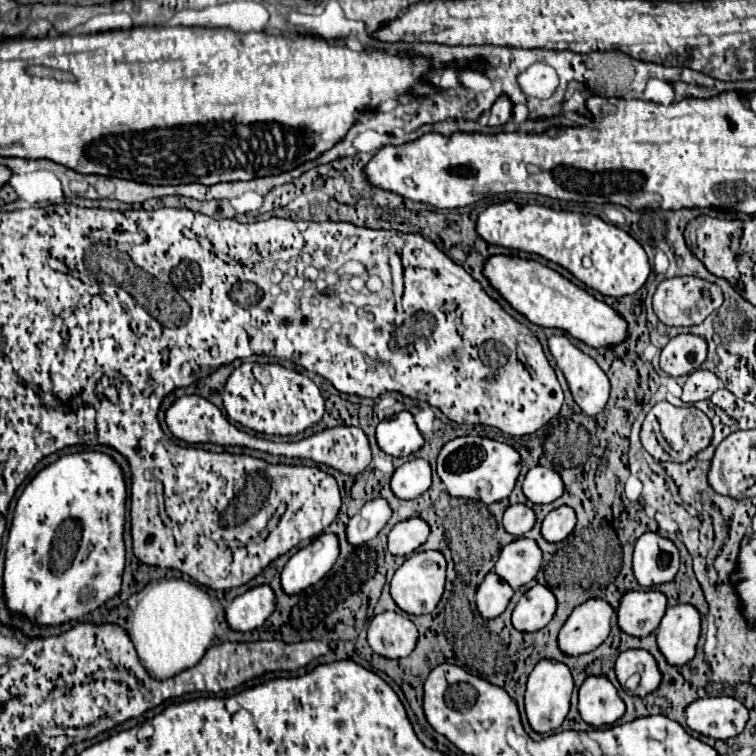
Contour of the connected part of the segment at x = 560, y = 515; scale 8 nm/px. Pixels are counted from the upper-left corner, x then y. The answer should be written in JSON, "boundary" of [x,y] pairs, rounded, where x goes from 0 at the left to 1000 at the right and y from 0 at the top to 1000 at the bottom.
{"boundary":[[[737,671],[716,692],[716,708],[726,718],[739,718],[745,716],[761,697],[761,676],[755,671]]]}

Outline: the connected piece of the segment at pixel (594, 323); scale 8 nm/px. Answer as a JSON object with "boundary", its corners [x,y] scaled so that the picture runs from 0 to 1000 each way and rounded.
{"boundary":[[[655,337],[644,343],[639,361],[647,374],[676,401],[676,406],[708,430],[745,435],[782,459],[806,459],[827,448],[829,427],[819,414],[713,345]]]}

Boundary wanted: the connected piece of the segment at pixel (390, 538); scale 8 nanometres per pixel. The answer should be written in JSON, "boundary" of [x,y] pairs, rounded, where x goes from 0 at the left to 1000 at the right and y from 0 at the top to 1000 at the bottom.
{"boundary":[[[546,684],[546,687],[530,689],[512,708],[512,729],[520,737],[528,737],[528,734],[536,737],[541,731],[549,731],[565,716],[565,710],[567,710],[567,694],[560,687]]]}

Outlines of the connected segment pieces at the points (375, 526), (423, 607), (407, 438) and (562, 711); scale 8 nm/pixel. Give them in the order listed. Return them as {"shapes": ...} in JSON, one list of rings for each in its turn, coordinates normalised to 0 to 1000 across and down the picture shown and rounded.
{"shapes":[[[[496,660],[483,665],[480,673],[459,692],[459,718],[480,721],[491,716],[509,697],[515,684],[517,684],[517,673],[512,663]]],[[[562,729],[562,731],[549,731],[541,737],[520,761],[517,766],[517,790],[525,798],[528,806],[533,806],[541,813],[562,813],[570,811],[589,776],[589,739],[581,729]]],[[[530,544],[499,562],[499,586],[504,597],[517,604],[541,604],[557,594],[560,575],[549,562],[546,549],[541,544]]],[[[726,872],[713,874],[697,898],[697,914],[694,914],[694,943],[702,964],[710,970],[724,970],[737,964],[753,943],[755,917],[758,917],[758,896],[750,880],[731,877]]]]}

